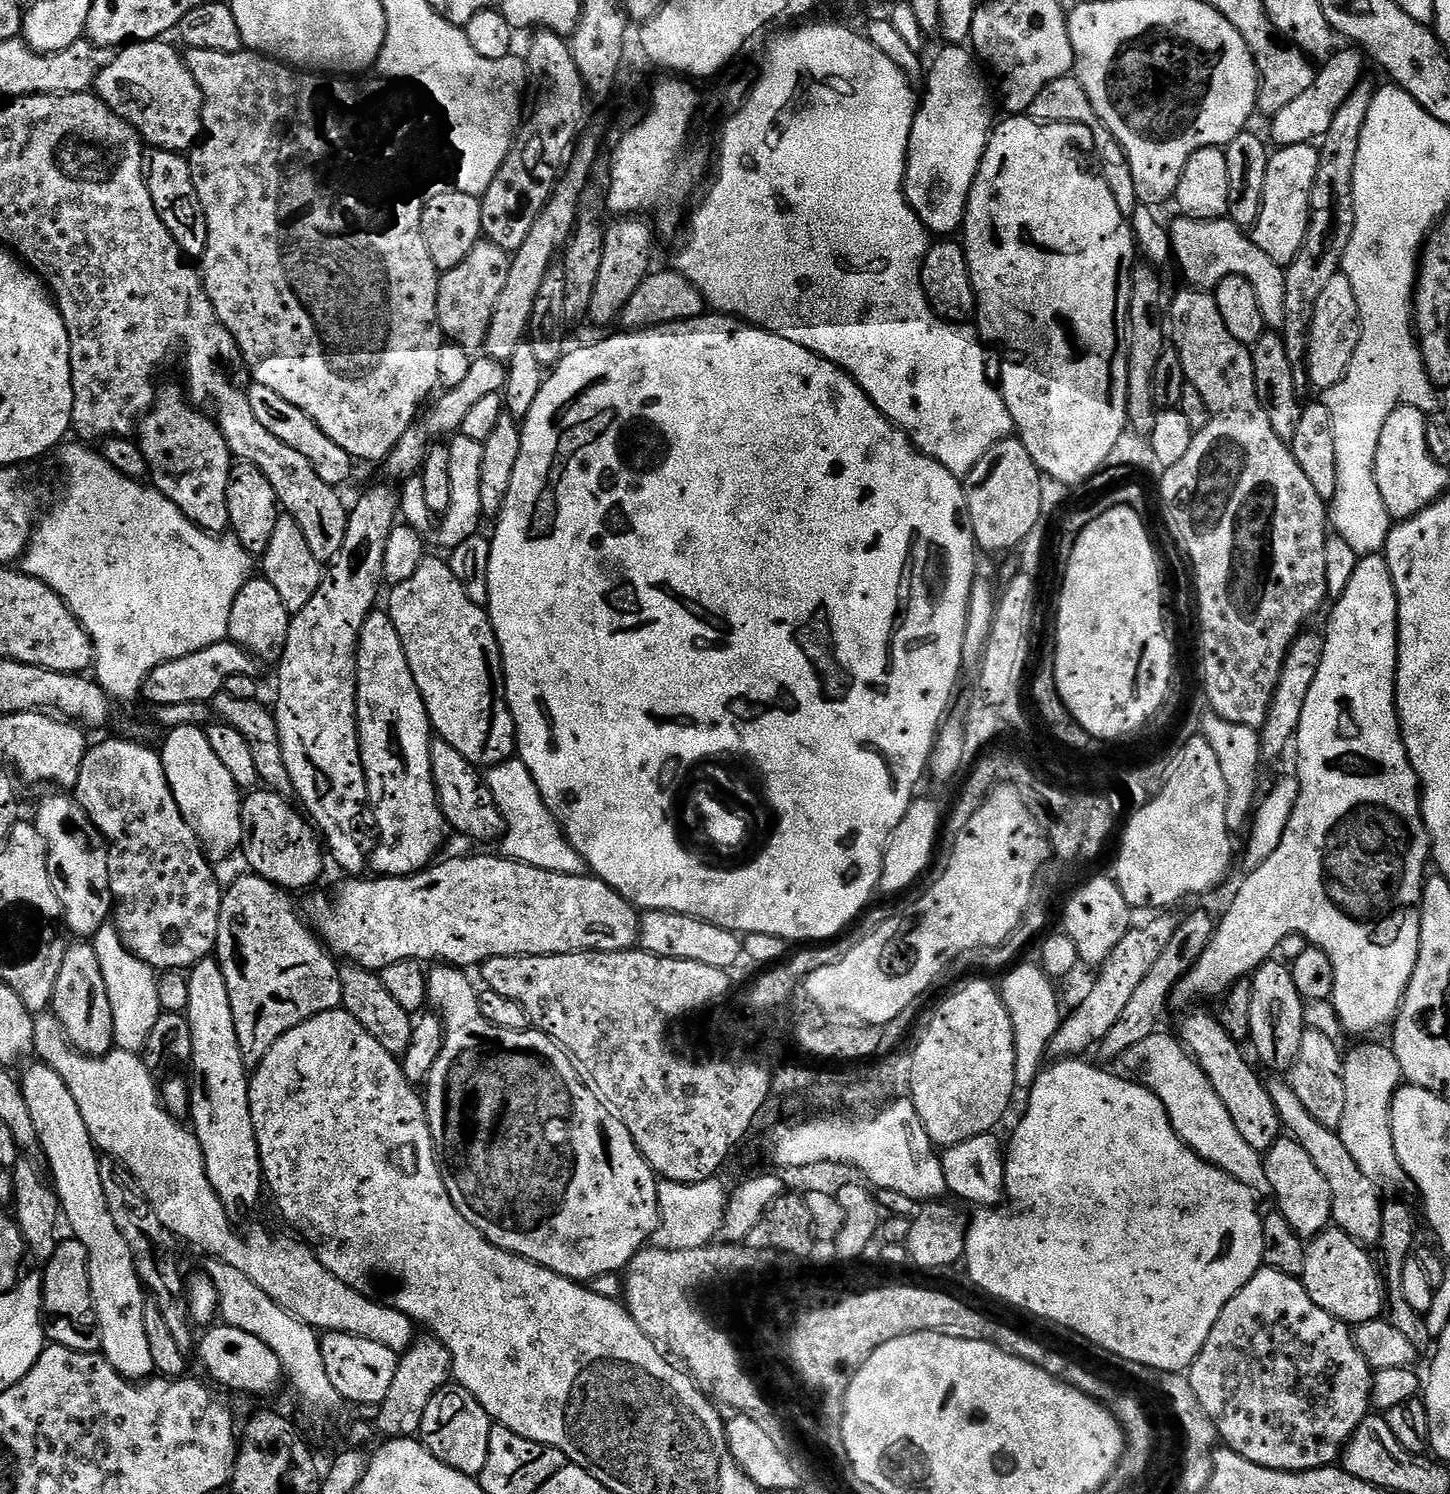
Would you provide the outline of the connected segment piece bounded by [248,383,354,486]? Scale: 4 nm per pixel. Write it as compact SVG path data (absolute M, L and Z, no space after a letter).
M253 383L250 394L250 406L254 409L254 414L258 417L258 422L262 422L262 426L266 426L266 430L270 430L270 434L274 434L274 438L286 442L286 446L298 450L298 454L302 454L302 458L306 458L306 462L310 462L310 466L314 466L314 474L318 474L318 478L322 478L322 482L333 486L341 486L352 476L352 467L354 461L350 454L346 454L346 450L342 450L342 446L338 446L338 442L326 438L326 434L322 434L322 430L313 420L302 410L298 410L298 406L294 406L290 402L286 402L286 398L282 398L282 394L274 394L274 390L269 390L266 386Z

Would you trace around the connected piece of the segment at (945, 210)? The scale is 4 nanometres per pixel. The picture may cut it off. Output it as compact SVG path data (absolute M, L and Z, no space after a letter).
M963 45L944 47L926 72L928 88L911 128L905 172L908 204L936 236L953 235L963 227L969 192L996 120L992 94L975 67L975 55Z

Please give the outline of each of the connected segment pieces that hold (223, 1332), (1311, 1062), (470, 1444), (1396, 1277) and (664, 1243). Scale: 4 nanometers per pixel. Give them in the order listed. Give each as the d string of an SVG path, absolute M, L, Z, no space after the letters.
M212 1326L200 1340L200 1360L204 1368L216 1380L224 1380L228 1388L236 1392L253 1392L260 1396L263 1392L272 1392L282 1380L282 1369L274 1350L262 1342L262 1338L254 1338L254 1334L246 1334L246 1330L238 1330L227 1326Z
M1308 1028L1302 1034L1302 1046L1298 1058L1287 1073L1286 1079L1291 1084L1294 1094L1302 1101L1302 1106L1322 1126L1339 1129L1342 1114L1346 1111L1346 1082L1344 1081L1344 1056L1341 1045L1335 1040L1326 1038L1318 1030Z
M450 1382L434 1398L430 1398L430 1406L426 1406L426 1414L422 1414L422 1426L418 1439L424 1447L446 1466L458 1470L462 1474L479 1478L482 1470L486 1470L486 1454L490 1454L490 1430L494 1427L491 1416L482 1410L478 1398L470 1394L461 1384Z
M1400 1200L1387 1201L1382 1210L1382 1238L1378 1245L1378 1264L1382 1269L1382 1279L1384 1281L1384 1298L1386 1301L1386 1318L1390 1326L1395 1326L1401 1334L1406 1334L1409 1342L1414 1342L1418 1350L1433 1343L1434 1337L1430 1330L1426 1330L1424 1313L1414 1310L1410 1302L1406 1302L1406 1293L1402 1286L1402 1270L1406 1270L1406 1262L1414 1252L1416 1240L1416 1216L1412 1213L1412 1208L1408 1204L1403 1204Z
M713 1178L694 1184L664 1180L657 1185L661 1221L660 1230L655 1233L652 1239L653 1247L666 1249L670 1252L700 1249L711 1243L721 1233L728 1190L719 1180Z

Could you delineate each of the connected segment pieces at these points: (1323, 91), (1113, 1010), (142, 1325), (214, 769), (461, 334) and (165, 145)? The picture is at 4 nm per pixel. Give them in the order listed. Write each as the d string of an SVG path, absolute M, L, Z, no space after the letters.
M1352 46L1344 47L1328 57L1323 67L1317 71L1316 81L1312 83L1310 90L1298 94L1298 98L1294 98L1294 102L1282 106L1282 110L1278 110L1278 114L1271 117L1273 140L1271 143L1273 145L1312 144L1323 138L1326 130L1330 130L1330 122L1334 122L1334 116L1338 114L1338 110L1342 110L1342 104L1350 98L1353 90L1365 79L1365 53Z
M1156 914L1153 920L1148 920L1144 925L1129 928L1127 934L1114 946L1110 958L1102 966L1102 971L1096 977L1094 990L1086 1002L1073 1007L1061 1019L1058 1030L1048 1047L1048 1056L1052 1058L1080 1058L1085 1055L1087 1048L1095 1049L1101 1040L1110 1034L1110 1026L1118 1022L1122 1009L1130 1002L1134 990L1138 990L1142 978L1150 974L1150 966L1158 962L1158 957L1166 946L1170 946L1170 938L1174 938L1174 930L1178 930L1181 917L1168 916L1172 914Z
M39 1062L29 1063L24 1070L22 1087L26 1107L30 1110L34 1130L38 1130L40 1152L48 1159L47 1171L60 1199L63 1219L72 1227L71 1235L75 1240L86 1246L92 1306L100 1328L100 1352L118 1374L133 1382L143 1382L156 1372L150 1342L146 1339L146 1289L138 1278L130 1245L122 1238L110 1215L110 1206L106 1206L98 1149L90 1138L90 1130L86 1130L86 1122L82 1122L78 1102L74 1102L74 1094L70 1094L66 1082L62 1082L50 1066Z
M178 726L167 733L160 757L170 782L170 790L188 825L200 840L209 861L224 860L241 847L244 831L240 821L241 789L235 787L230 770L218 762L210 750L207 731L200 726Z
M481 242L474 246L474 250L470 250L470 254L466 254L462 262L458 262L458 266L454 266L454 270L441 275L438 286L438 322L451 343L462 346L473 354L483 349L490 330L490 322L494 318L494 306L498 306L498 298L506 287L506 278L510 274L511 265L512 256L506 250L502 250L502 246Z
M163 39L141 40L121 47L98 74L94 92L102 102L106 102L106 106L110 106L110 110L114 110L114 114L121 116L126 123L133 124L153 149L184 154L196 147L204 131L204 99L198 82L194 80L194 74L184 64L183 55L164 43L168 42Z

